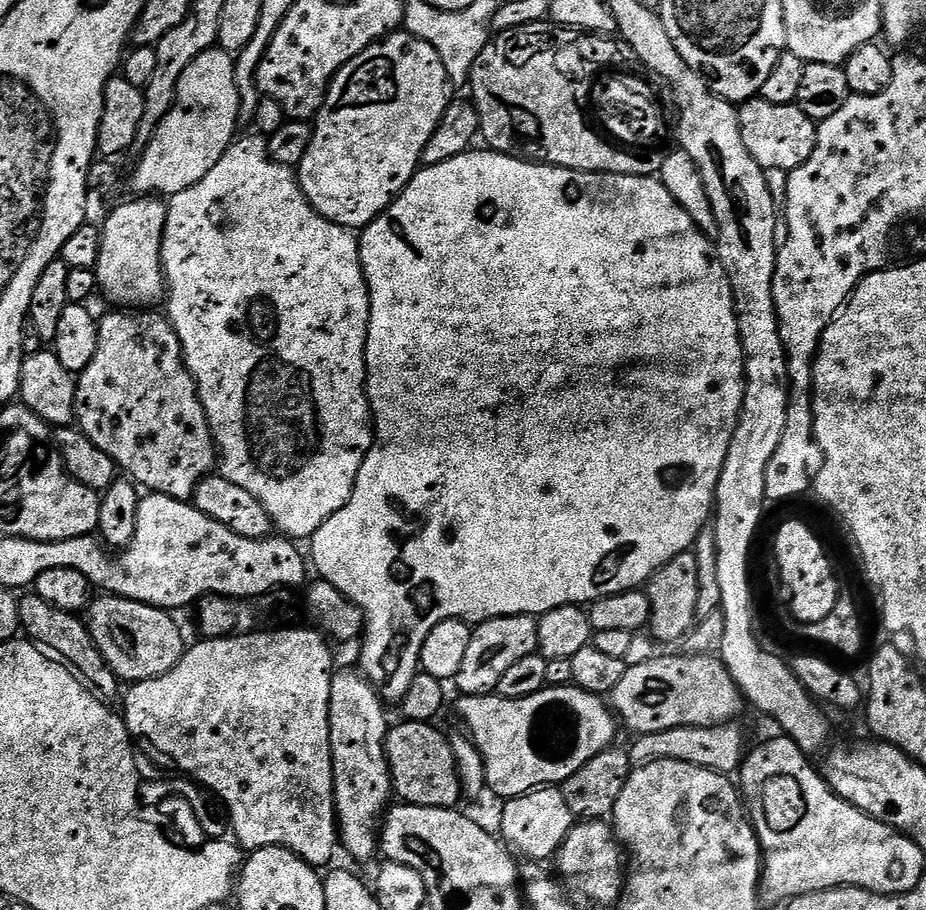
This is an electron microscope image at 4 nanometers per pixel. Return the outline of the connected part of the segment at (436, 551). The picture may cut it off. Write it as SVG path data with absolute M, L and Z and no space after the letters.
M469 150L469 151L466 151L466 152L464 152L464 153L462 153L462 155L460 155L460 156L459 156L459 157L458 157L458 158L450 158L450 159L449 159L449 160L447 160L447 161L446 161L446 162L438 162L438 163L437 163L437 164L429 164L429 165L427 165L427 166L424 166L424 167L421 167L421 169L420 169L420 171L419 171L419 172L417 172L417 174L416 174L416 176L415 176L415 178L413 178L413 179L412 179L412 181L410 181L410 183L408 183L408 184L407 184L407 186L406 186L406 187L404 187L404 189L403 189L403 190L401 190L401 191L400 191L400 194L399 194L399 196L397 196L397 198L396 198L396 201L395 201L395 202L393 202L393 203L392 203L392 205L391 205L391 206L390 206L390 207L389 207L389 208L388 208L388 209L387 209L387 210L386 210L386 211L385 211L385 212L384 212L384 213L382 213L382 214L381 214L381 215L380 215L380 216L379 216L379 217L378 217L378 218L377 218L377 219L376 219L376 220L375 220L375 221L374 221L374 222L373 222L373 223L372 223L372 224L369 224L369 225L368 225L368 227L367 227L367 228L365 228L365 229L363 229L363 232L362 232L362 235L361 235L361 236L360 236L360 261L361 261L361 262L362 262L362 270L363 270L363 271L364 271L364 280L365 280L365 282L366 282L366 283L368 283L368 297L369 297L369 298L370 298L370 318L369 318L369 319L368 319L368 337L367 337L367 338L366 338L366 354L365 354L365 355L364 355L364 361L365 361L365 362L366 362L366 374L367 374L367 375L368 375L368 382L367 382L367 385L366 385L366 387L367 387L367 389L368 389L368 404L369 404L369 405L370 405L370 407L371 407L371 408L372 408L372 419L373 419L373 421L374 421L374 439L373 439L373 441L372 441L372 449L371 449L371 450L369 450L369 451L368 451L368 453L367 453L367 454L366 454L366 458L365 458L365 459L364 459L364 461L363 461L363 462L362 462L362 470L358 470L358 478L357 478L357 479L356 479L356 481L355 481L355 482L354 482L354 490L353 490L353 491L352 491L352 493L351 493L351 494L350 494L350 502L346 502L346 506L342 506L342 510L338 510L338 514L334 514L334 515L333 515L333 516L332 516L332 517L330 517L330 519L329 519L329 520L327 520L327 522L326 522L326 523L324 523L324 525L322 525L322 526L321 526L321 527L320 527L320 529L318 529L318 530L317 530L317 531L316 531L316 532L315 532L315 534L314 534L314 535L312 535L312 536L311 536L311 537L310 537L310 545L311 545L311 544L312 544L312 560L313 560L313 562L314 562L314 563L316 563L316 568L317 568L317 570L318 570L318 571L320 571L320 572L318 572L318 573L319 573L319 575L320 575L320 576L321 576L321 577L323 577L323 579L325 579L325 580L327 580L327 581L328 581L328 582L330 582L330 583L332 583L332 584L333 584L333 586L335 586L335 587L336 587L336 588L337 588L337 590L338 590L338 591L340 591L340 592L341 592L341 593L342 593L342 595L344 595L344 596L345 596L345 598L347 598L347 599L348 599L348 600L350 600L350 601L352 601L352 603L354 603L354 604L355 604L355 605L356 605L356 606L357 606L357 607L358 607L358 608L359 608L359 609L360 609L360 610L361 610L361 611L362 611L362 612L363 612L363 633L362 633L362 641L363 641L363 640L364 640L364 645L362 645L362 646L361 646L361 648L360 648L360 664L359 664L359 663L358 663L358 668L359 668L359 671L361 671L361 672L363 672L363 674L364 674L364 676L365 676L365 677L366 677L366 679L368 679L368 681L369 681L369 682L371 682L371 683L372 683L372 686L373 686L373 688L375 688L375 689L376 689L376 691L377 691L377 692L379 692L379 693L380 693L380 698L381 698L381 700L383 700L383 701L385 701L385 702L391 702L391 700L392 700L392 702L399 702L399 700L400 700L400 699L401 699L401 698L403 698L403 696L404 696L404 695L405 695L405 694L406 694L406 690L410 690L410 682L414 682L414 678L415 678L415 677L416 677L416 674L417 674L417 671L418 671L418 669L419 669L419 668L420 668L420 646L421 646L421 644L422 644L422 642L424 642L424 641L425 641L425 636L426 636L426 634L428 634L428 633L429 633L429 632L430 632L430 630L432 630L432 629L433 629L433 628L434 628L434 626L438 626L438 622L446 622L446 621L447 621L447 620L462 620L462 621L465 621L465 622L467 622L467 623L468 623L468 624L469 624L469 625L472 625L472 626L475 626L475 625L478 625L478 624L480 624L480 623L481 623L481 622L483 622L483 620L493 620L493 619L494 619L494 618L498 618L498 617L499 617L499 616L534 616L534 617L537 617L537 618L539 618L539 616L541 616L541 615L542 615L542 614L546 614L546 613L547 613L547 612L549 612L549 611L550 611L550 610L554 610L554 609L555 609L555 608L561 608L561 607L562 607L562 606L566 606L566 605L567 605L567 604L575 604L575 605L577 605L577 606L587 606L587 605L589 605L589 604L591 604L591 603L592 603L592 601L594 601L594 600L600 600L600 599L602 599L602 597L604 597L604 596L613 596L613 595L614 595L614 594L618 594L618 593L619 593L619 592L631 592L631 591L633 591L633 590L636 590L636 589L639 589L639 588L640 588L640 587L641 587L641 586L644 586L644 585L647 585L647 583L648 583L648 581L649 581L649 580L651 580L651 579L652 579L652 575L653 575L653 574L654 574L654 573L655 573L655 572L656 572L656 571L658 571L658 569L660 569L660 568L661 568L661 567L662 567L662 566L666 566L666 562L670 562L670 561L671 561L671 560L672 560L672 559L674 559L674 558L675 558L675 556L677 556L677 555L678 555L678 554L682 554L682 553L683 553L683 552L686 552L686 551L689 551L689 549L691 549L691 548L692 548L692 547L693 547L693 545L695 545L695 543L696 543L696 541L697 541L697 540L698 540L698 538L699 538L699 536L700 536L700 534L701 534L701 532L703 532L703 531L705 531L705 528L706 528L706 525L707 525L707 524L704 524L704 523L706 523L706 522L707 522L707 520L708 520L708 523L709 523L709 520L710 520L710 517L711 517L711 516L712 516L712 515L713 515L713 512L714 512L714 505L715 505L715 502L716 502L716 487L717 487L717 486L718 486L718 478L719 478L719 477L720 477L720 475L721 475L721 474L722 474L722 466L723 466L723 465L724 465L724 463L725 463L725 462L726 462L726 450L730 450L730 438L734 438L734 430L735 430L735 429L736 429L736 423L737 423L737 422L738 422L738 418L739 418L739 417L740 417L740 411L741 411L741 410L742 410L742 402L743 402L743 401L744 401L744 351L743 351L743 350L742 350L742 342L741 342L741 341L740 341L740 335L739 335L739 334L738 334L738 322L737 322L737 321L736 321L736 303L735 303L735 302L734 302L734 298L733 298L733 297L732 297L732 287L731 287L731 286L730 286L730 282L729 282L729 281L728 281L728 275L726 275L726 274L725 274L725 273L724 273L724 265L723 265L723 264L721 264L721 263L720 263L720 261L719 261L719 259L717 259L717 257L716 257L716 256L715 256L715 255L714 255L714 244L713 244L713 241L712 241L712 240L711 240L711 239L709 239L709 237L707 237L707 236L705 236L705 235L704 235L704 233L703 233L703 232L701 232L701 231L700 231L700 228L699 228L699 227L698 227L698 226L697 226L697 225L696 225L696 223L694 223L694 222L693 222L693 221L692 221L692 219L691 219L691 218L690 218L690 214L686 214L686 210L682 210L682 206L678 206L678 202L674 202L674 198L673 198L673 197L672 197L672 195L671 195L671 194L670 194L670 190L666 190L666 186L665 186L665 185L664 185L664 184L661 184L661 183L660 183L660 181L659 181L659 179L656 179L656 178L653 178L653 177L651 177L651 176L623 176L623 175L622 175L622 174L610 174L610 173L609 173L609 172L579 172L579 171L578 171L578 170L570 170L570 169L569 169L569 168L556 168L556 167L555 167L555 166L554 166L554 165L553 165L553 164L537 164L537 163L535 163L535 162L533 162L533 161L530 161L530 160L522 160L522 159L520 159L520 157L518 157L518 156L506 156L506 155L504 155L504 153L503 153L503 152L493 152L493 151L491 151L491 150L483 150L483 151L484 151L484 152L476 152L476 151L477 151L477 150Z

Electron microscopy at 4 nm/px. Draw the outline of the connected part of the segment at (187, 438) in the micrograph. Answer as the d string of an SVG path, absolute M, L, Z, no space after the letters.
M112 310L112 313L104 321L102 319L99 321L97 352L91 358L89 365L86 366L83 372L79 373L76 380L76 415L74 420L80 431L86 434L86 438L90 442L94 442L94 446L98 446L98 450L110 454L113 462L123 469L123 471L125 468L129 472L125 473L141 489L158 496L169 496L175 500L188 502L195 497L196 488L199 484L207 476L213 475L214 469L218 464L218 449L216 441L212 439L212 428L208 424L206 410L200 401L200 392L196 389L196 379L192 377L187 364L184 362L184 351L180 345L178 334L167 315L160 313L159 316L158 313L159 311L156 310Z

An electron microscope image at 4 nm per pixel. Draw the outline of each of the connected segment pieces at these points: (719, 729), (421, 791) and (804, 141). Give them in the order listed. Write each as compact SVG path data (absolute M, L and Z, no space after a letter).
M735 723L717 724L711 728L671 728L665 732L658 734L650 734L649 736L639 737L635 742L636 745L630 748L633 765L649 764L655 760L677 760L678 762L686 762L694 766L702 766L703 768L713 768L716 772L732 774L739 769L745 755L744 736L736 729Z
M404 720L393 723L388 729L386 747L388 769L392 771L392 787L403 803L418 807L440 807L455 809L462 800L460 775L447 735L439 732L435 723Z
M753 98L743 101L738 111L746 150L750 150L754 162L758 162L761 168L793 172L810 158L810 154L814 154L818 124L801 110L799 104L771 104L763 98Z

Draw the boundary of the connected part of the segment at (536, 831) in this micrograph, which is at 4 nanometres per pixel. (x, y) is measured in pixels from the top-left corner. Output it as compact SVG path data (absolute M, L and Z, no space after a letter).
M556 786L533 788L532 791L521 796L505 799L503 804L504 809L500 812L501 833L499 832L499 835L516 852L518 850L522 855L528 856L524 858L527 858L529 861L551 861L574 826L574 817L570 806L566 806L566 798L563 791Z

